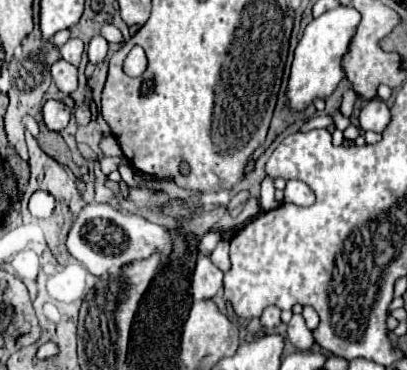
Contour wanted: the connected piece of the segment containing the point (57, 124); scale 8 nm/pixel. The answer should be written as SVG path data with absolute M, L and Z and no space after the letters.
M46 100L44 108L42 108L42 114L44 114L44 124L54 132L60 132L62 128L66 128L68 120L72 116L70 108L64 106L58 100Z

